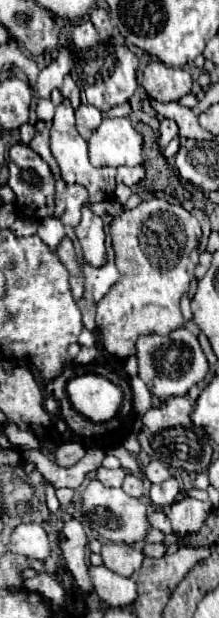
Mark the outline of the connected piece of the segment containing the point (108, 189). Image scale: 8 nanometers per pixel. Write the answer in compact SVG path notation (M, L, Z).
M64 99L58 107L56 107L56 115L54 115L54 123L50 129L50 149L54 159L60 165L60 173L62 179L66 183L80 183L88 189L90 193L90 201L104 201L109 194L112 194L116 187L116 169L113 167L94 167L88 159L88 143L80 137L80 133L76 131L74 125L74 109L70 105L68 99Z

